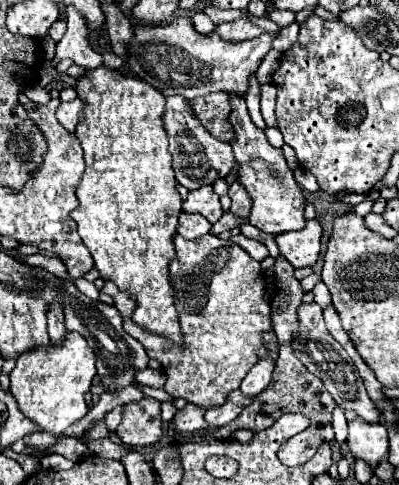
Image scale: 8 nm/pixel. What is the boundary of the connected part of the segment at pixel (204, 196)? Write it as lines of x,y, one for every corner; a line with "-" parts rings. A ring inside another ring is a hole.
212,186
196,188
194,192
188,192
186,200
182,202
182,210
202,214
208,222
216,222
224,212
220,206
218,194
212,190

